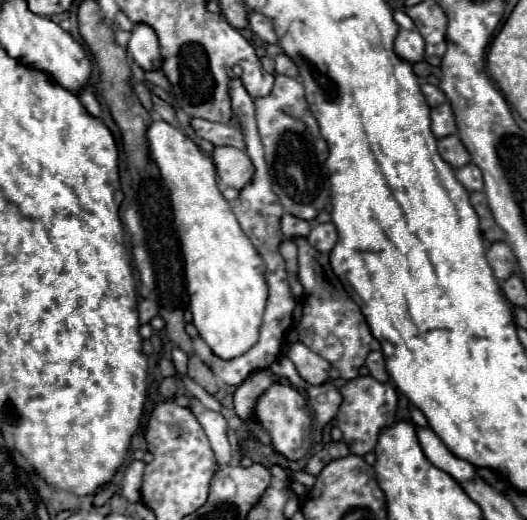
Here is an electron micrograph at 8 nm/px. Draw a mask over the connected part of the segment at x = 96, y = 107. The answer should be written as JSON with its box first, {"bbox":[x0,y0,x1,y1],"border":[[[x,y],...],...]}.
{"bbox":[78,90,100,116],"border":[[[82,90],[82,92],[78,94],[78,98],[80,98],[80,102],[84,104],[84,108],[86,108],[92,116],[100,116],[100,104],[98,104],[96,96],[94,96],[90,90]]]}

